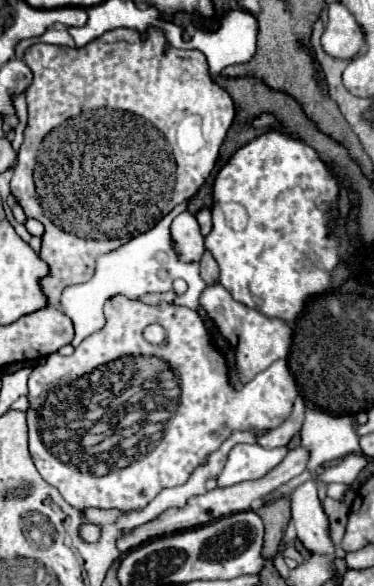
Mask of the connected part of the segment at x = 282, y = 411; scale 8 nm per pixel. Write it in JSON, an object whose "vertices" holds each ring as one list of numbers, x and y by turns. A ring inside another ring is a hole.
{"vertices":[[116,295,116,297,108,299,106,305,104,305,104,311,106,311,106,325,104,325,100,331,88,335,88,337,74,349,74,353,68,355,68,357,62,357,62,355,58,355,58,353,52,353,52,355,48,357,48,363,46,363,46,365,36,365,34,371,32,371,32,375,30,375,30,379,28,379,28,387,30,387,30,393,28,393,28,401,30,401,30,409,28,409,28,433,30,433,30,455,32,455,32,461,34,461,36,469,40,471,42,479,44,479,46,483,54,485,54,487,60,491,60,495,62,495,70,505,76,505,76,509,86,509,86,507,102,507,102,509,112,509,112,507,116,507,116,509,140,509,140,507,144,507,148,501,152,501,164,487,184,485,184,483,188,481,190,473,192,473,196,467,204,465,206,459,208,459,208,455,214,453,214,451,230,437,232,431,256,431,256,433,260,433,260,431,270,431,270,429,276,429,278,425,282,425,282,423,286,421,286,417,290,415,292,405,294,405,294,399,298,397,298,393,296,393,296,383,292,381,292,373,288,373,288,365,286,365,284,359,274,361,266,371,258,373,250,383,246,383,246,385,242,385,242,387,236,389,236,387,230,383,226,359,214,349,212,339,210,339,210,333,208,333,204,321,202,321,202,317,200,317,196,311,192,311,192,309,188,309,188,307,174,305,174,303,146,305,146,303,138,301,138,299,128,299,128,297,124,297,124,295],[152,323,158,323,158,325,161,325,164,331,166,331,166,341,164,341,162,345,150,345,150,343,146,343,146,339,144,339,144,335,142,335,144,329,146,329,148,325,152,325],[116,405,124,405,124,417,126,417,126,415,136,415,138,411,144,411,144,413,146,413,146,415,144,415,144,421,132,423,132,425,128,425,128,427,126,427,126,425,120,427,120,429,122,429,120,435,124,437,124,443,120,443,120,449,114,449,114,451,84,449,84,447,80,445,80,437,76,437,76,433,72,431,72,423,84,421,88,415,94,415,94,413,104,415,104,417,100,417,100,421,108,421,108,415,114,417,116,411,106,411,106,409,102,411,100,407,112,407,112,409,116,409],[162,407,166,407,166,409,164,409,164,411,166,411,166,417,164,417,164,419,168,419,168,421,164,421,164,423,146,423,148,415,150,415,152,411,162,411]]}

